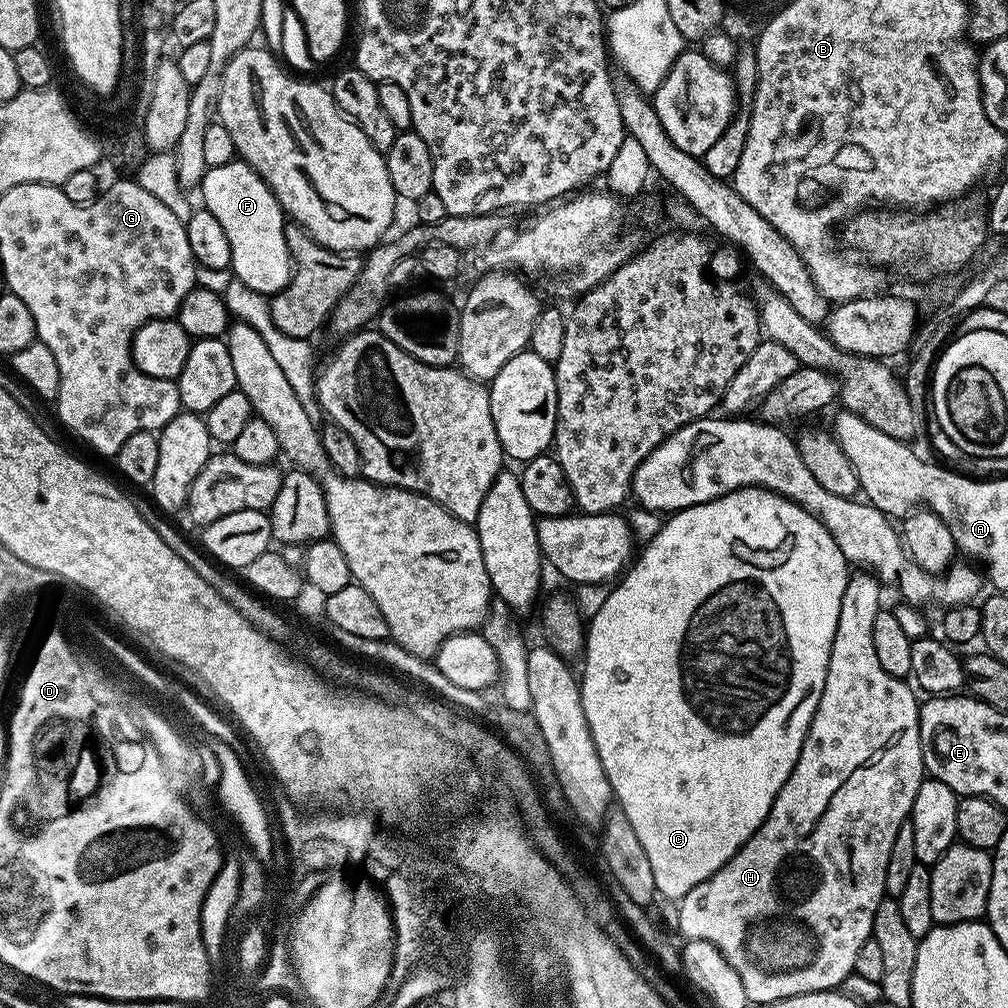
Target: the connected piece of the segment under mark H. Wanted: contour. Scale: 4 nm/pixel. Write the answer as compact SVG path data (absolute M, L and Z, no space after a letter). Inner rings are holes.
M860 570L849 575L848 585L842 594L842 610L838 610L838 626L834 630L834 642L830 650L830 662L826 674L826 686L822 690L822 698L818 702L818 710L808 727L806 738L802 742L802 750L798 754L798 762L786 778L786 786L778 790L774 798L774 806L770 806L770 814L756 833L746 841L706 882L698 882L690 894L678 901L676 924L684 935L685 941L709 940L717 950L738 970L738 978L742 978L742 986L746 986L746 994L753 1005L766 1006L770 1002L778 1002L782 998L790 998L798 994L826 992L836 990L843 985L847 976L853 975L854 958L858 958L858 949L872 935L874 926L874 910L878 910L880 901L885 899L884 883L886 882L886 862L890 862L890 846L894 846L894 837L898 830L911 817L914 806L914 794L918 794L918 786L926 779L924 759L922 758L922 738L920 737L920 705L916 700L917 693L907 679L886 674L878 662L878 654L874 654L874 618L882 611L880 604L881 581L875 575Z

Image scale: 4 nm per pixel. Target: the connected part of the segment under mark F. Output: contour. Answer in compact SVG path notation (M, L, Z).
M239 158L208 168L199 182L203 207L218 218L230 241L231 275L271 298L292 281L292 255L286 246L286 217L278 198L263 178Z

